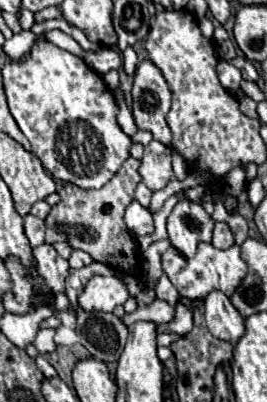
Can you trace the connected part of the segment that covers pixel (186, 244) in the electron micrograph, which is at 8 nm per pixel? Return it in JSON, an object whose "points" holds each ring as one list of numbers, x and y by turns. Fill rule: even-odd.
{"points":[[178,201,168,215,168,239,184,257,194,257,198,243,212,241,214,219,200,203]]}

